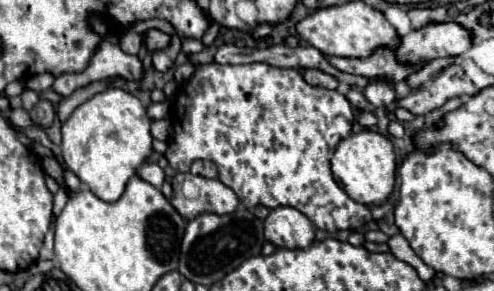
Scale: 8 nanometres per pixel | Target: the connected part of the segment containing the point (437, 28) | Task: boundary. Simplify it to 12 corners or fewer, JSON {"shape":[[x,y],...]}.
{"shape":[[427,24],[401,38],[397,62],[417,66],[459,56],[471,32]]}

